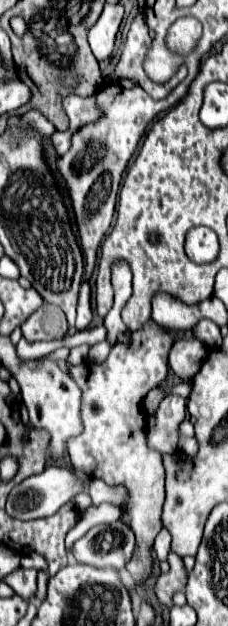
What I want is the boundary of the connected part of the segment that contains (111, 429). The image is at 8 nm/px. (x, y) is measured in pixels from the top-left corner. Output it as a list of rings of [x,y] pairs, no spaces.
[[[154,321],[146,323],[144,329],[132,333],[132,343],[130,345],[114,345],[108,359],[98,365],[98,363],[82,363],[76,367],[70,367],[70,373],[78,387],[82,389],[82,423],[84,431],[82,435],[70,439],[68,443],[68,455],[72,459],[74,469],[82,469],[88,477],[100,477],[106,481],[106,485],[122,485],[128,493],[124,501],[124,511],[120,519],[134,529],[136,535],[136,549],[134,557],[126,563],[126,569],[134,577],[136,585],[142,585],[150,575],[154,567],[152,559],[152,545],[156,535],[162,529],[162,507],[164,507],[164,465],[162,465],[162,455],[150,447],[146,447],[146,411],[144,411],[144,397],[150,389],[158,387],[166,375],[168,375],[168,351],[172,347],[172,337],[158,327]]]

